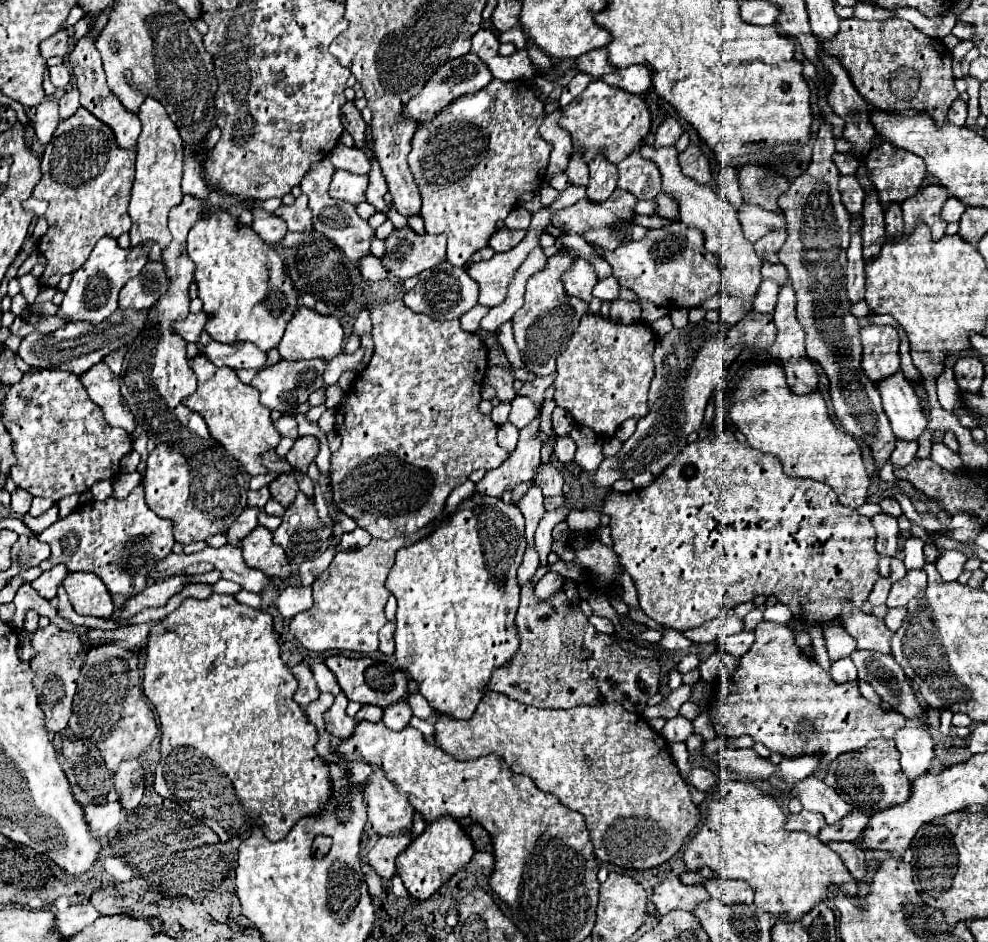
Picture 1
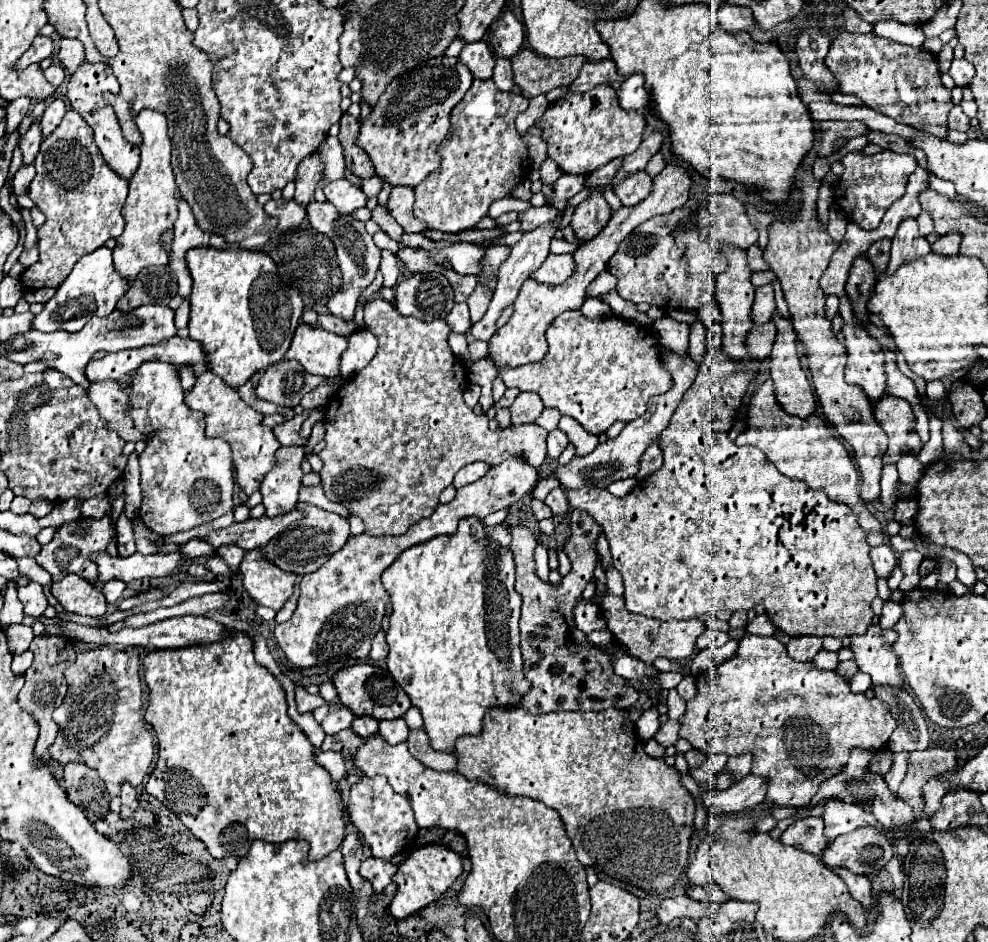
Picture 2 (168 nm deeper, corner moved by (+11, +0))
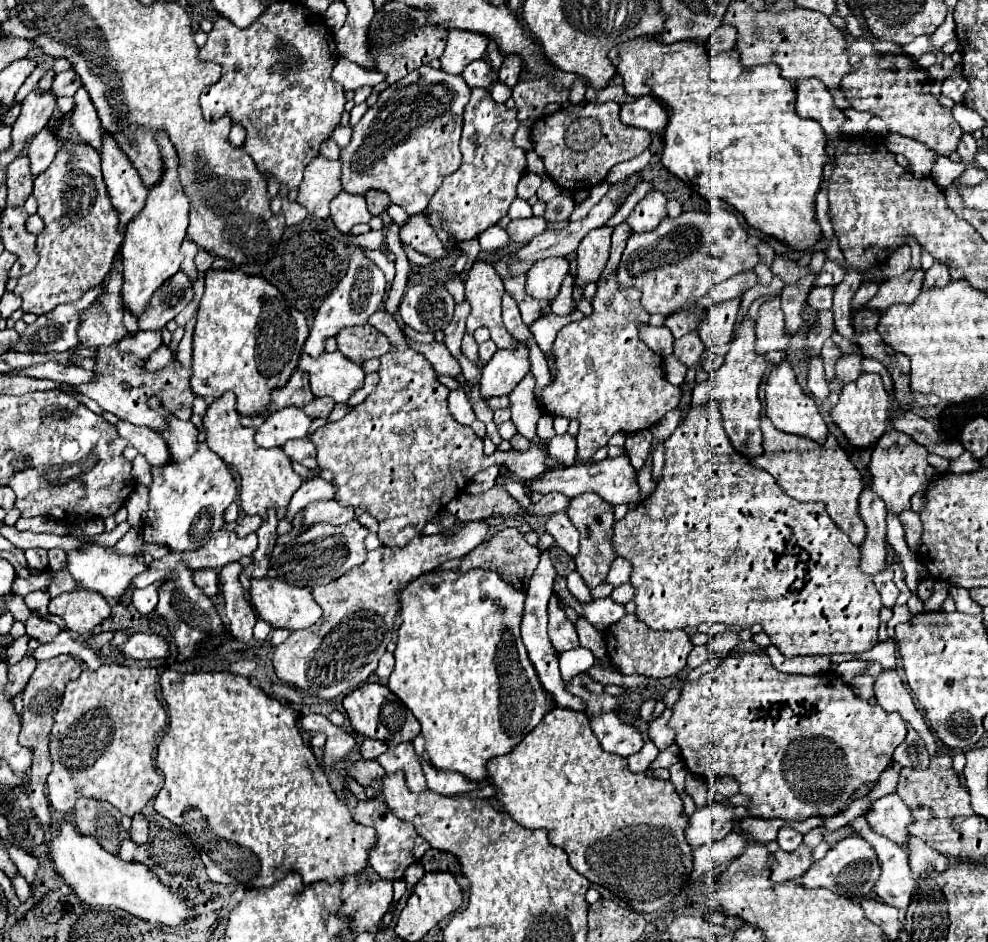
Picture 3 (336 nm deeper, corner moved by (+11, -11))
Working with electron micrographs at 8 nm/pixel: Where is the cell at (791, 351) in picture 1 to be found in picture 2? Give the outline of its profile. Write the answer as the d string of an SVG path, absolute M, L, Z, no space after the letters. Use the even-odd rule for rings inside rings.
M778 313L772 319L778 327L778 335L776 335L776 343L774 349L770 353L770 377L774 381L774 395L776 401L780 403L780 407L784 407L784 411L788 411L790 415L796 415L800 419L810 417L816 411L816 399L812 395L812 387L806 379L806 373L800 367L800 359L796 355L796 333L792 329L792 323L788 319L782 319Z

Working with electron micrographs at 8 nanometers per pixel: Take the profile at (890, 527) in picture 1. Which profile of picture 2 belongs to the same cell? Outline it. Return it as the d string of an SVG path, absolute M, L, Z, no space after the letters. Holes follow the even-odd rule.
M880 545L880 547L874 547L870 551L870 557L874 561L874 569L876 569L876 575L880 579L888 579L894 571L894 567L898 565L898 553L890 547L890 545Z

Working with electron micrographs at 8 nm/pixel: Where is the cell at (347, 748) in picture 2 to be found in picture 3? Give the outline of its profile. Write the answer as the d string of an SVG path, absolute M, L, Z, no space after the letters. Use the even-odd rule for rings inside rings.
M360 758L356 762L348 762L346 770L362 786L368 786L374 780L380 780L384 776L384 770L376 760L364 760L364 758Z

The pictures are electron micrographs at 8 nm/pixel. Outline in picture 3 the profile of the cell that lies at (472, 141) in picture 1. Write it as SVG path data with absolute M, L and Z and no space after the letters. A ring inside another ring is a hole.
M472 88L470 102L464 108L464 128L462 128L462 138L460 138L462 164L454 174L450 174L442 182L442 186L432 196L432 200L426 208L430 222L436 228L442 228L450 236L454 236L456 242L472 240L476 234L494 226L502 216L506 216L512 200L516 198L516 184L526 174L526 152L522 148L518 148L512 140L518 126L520 126L520 120L516 116L516 108L506 108L504 104L494 102L490 92L484 88Z

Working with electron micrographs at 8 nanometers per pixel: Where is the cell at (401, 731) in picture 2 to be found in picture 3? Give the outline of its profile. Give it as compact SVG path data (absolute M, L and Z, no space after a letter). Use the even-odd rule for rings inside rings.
M402 742L400 746L390 746L384 754L380 754L380 758L376 758L380 762L380 766L392 774L396 770L402 770L406 774L406 784L410 790L420 792L426 788L426 780L418 762L418 756L412 748L412 742Z

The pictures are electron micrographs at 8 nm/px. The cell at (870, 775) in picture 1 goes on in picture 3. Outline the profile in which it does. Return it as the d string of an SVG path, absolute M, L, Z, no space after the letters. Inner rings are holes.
M916 836L908 838L908 846L906 846L908 854L910 854L910 868L912 872L922 878L934 870L946 870L948 866L948 858L936 850L932 850L926 842L922 842Z

